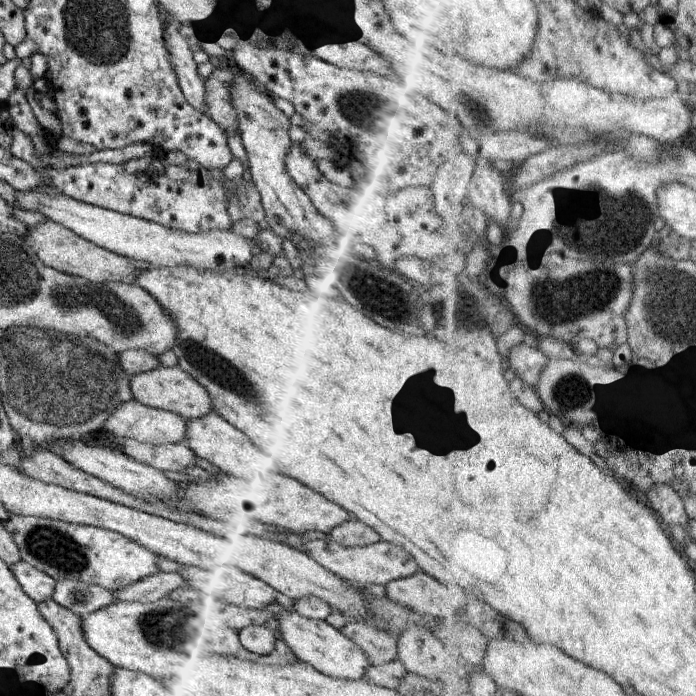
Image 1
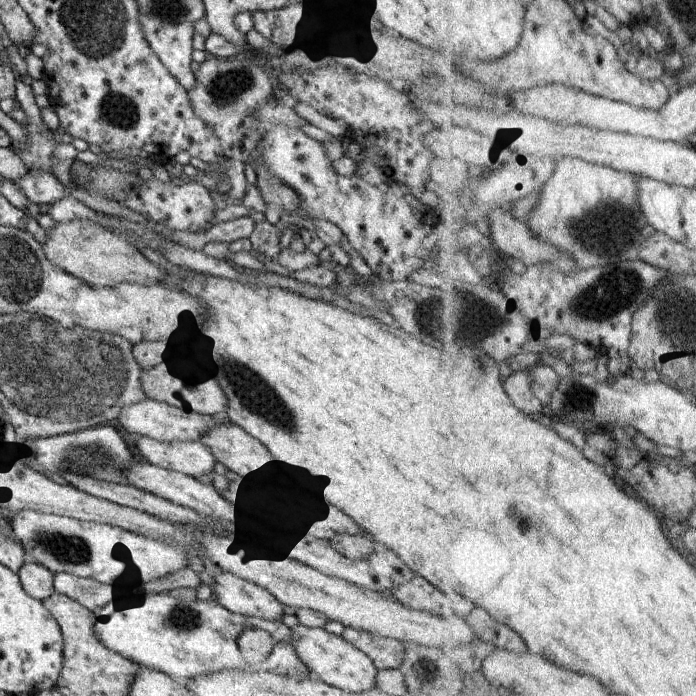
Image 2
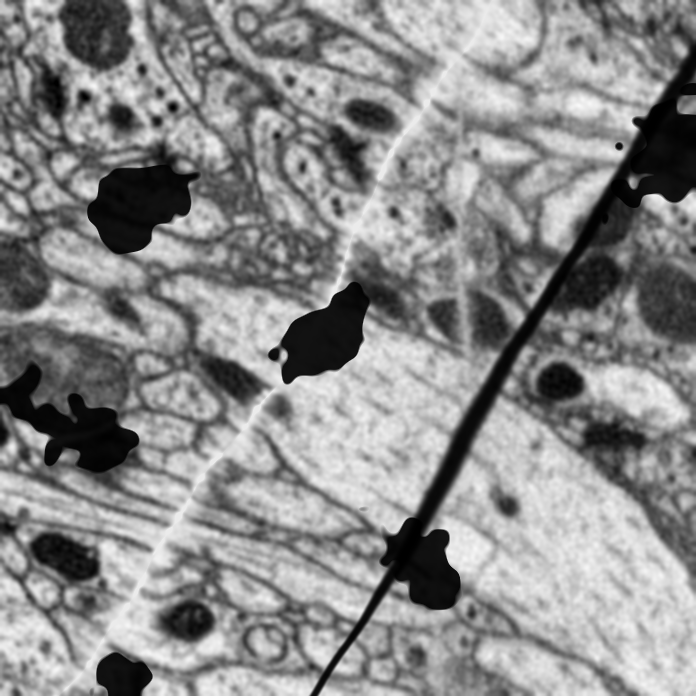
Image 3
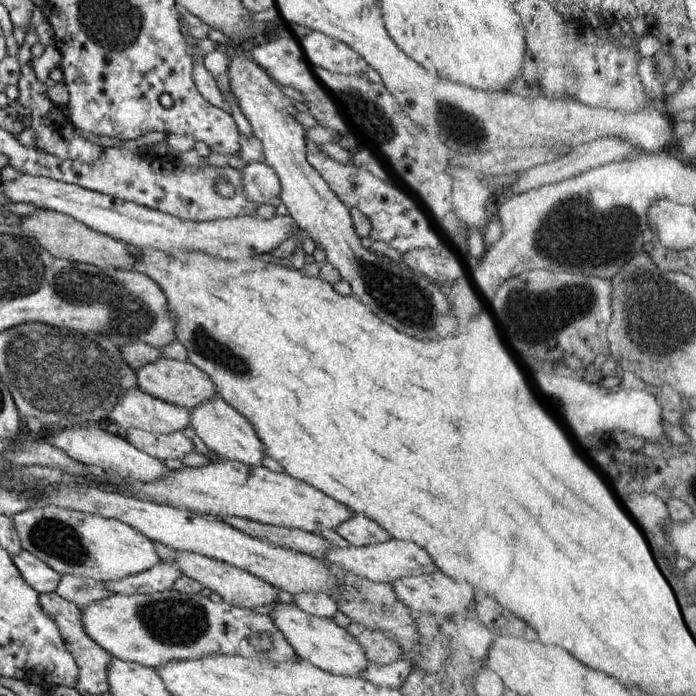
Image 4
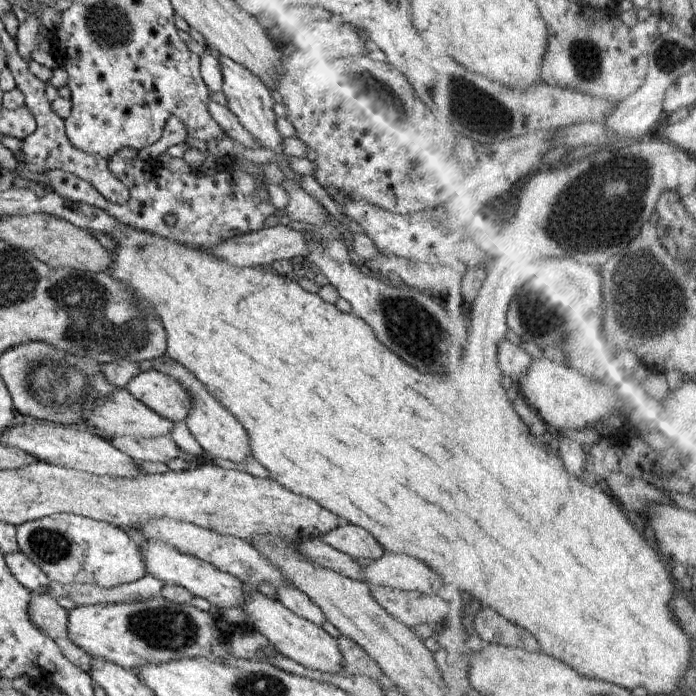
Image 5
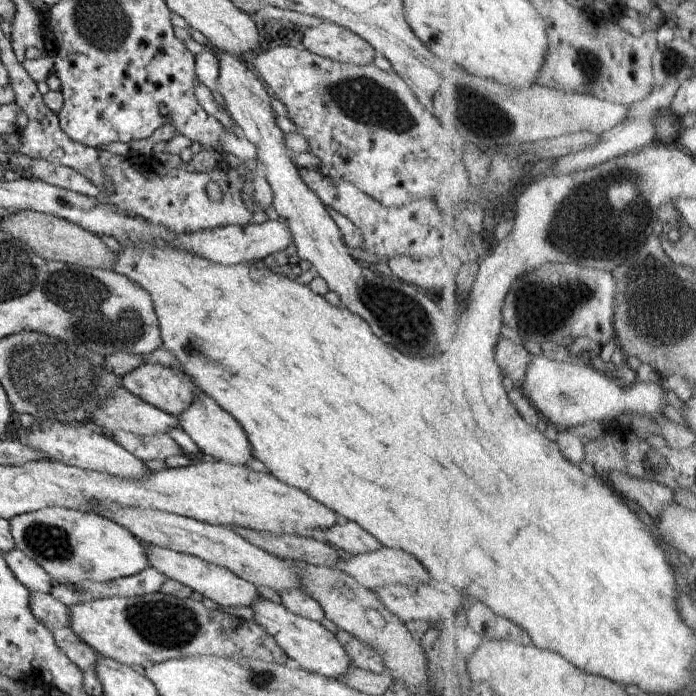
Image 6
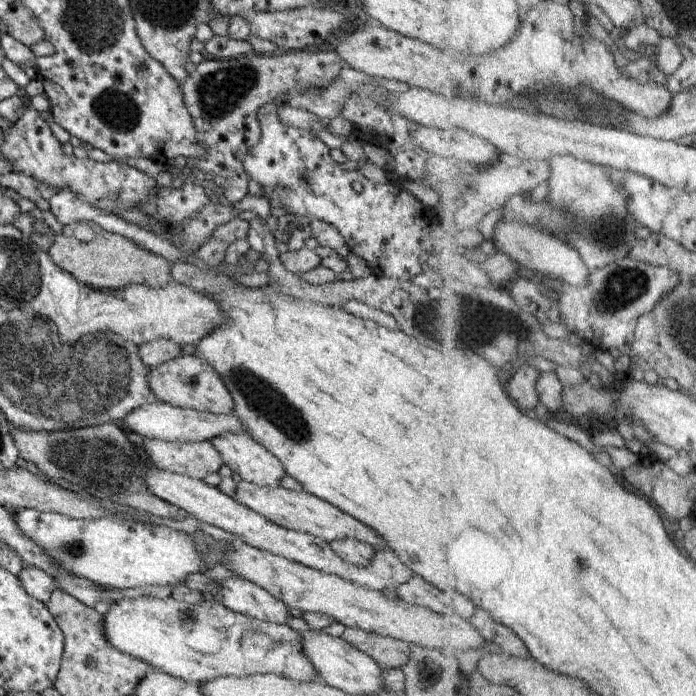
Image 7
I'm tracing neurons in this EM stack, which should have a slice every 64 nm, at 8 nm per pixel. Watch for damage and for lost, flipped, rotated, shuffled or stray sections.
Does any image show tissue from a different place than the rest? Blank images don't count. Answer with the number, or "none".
none

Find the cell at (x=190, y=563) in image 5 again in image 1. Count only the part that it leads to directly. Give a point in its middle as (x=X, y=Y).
(x=232, y=586)

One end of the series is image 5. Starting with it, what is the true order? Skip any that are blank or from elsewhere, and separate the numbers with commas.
5, 6, 4, 1, 3, 2, 7

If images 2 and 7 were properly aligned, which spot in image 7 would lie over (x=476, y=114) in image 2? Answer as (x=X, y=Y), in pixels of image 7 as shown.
(x=476, y=114)

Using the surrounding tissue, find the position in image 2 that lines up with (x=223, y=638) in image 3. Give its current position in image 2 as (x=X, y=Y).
(x=214, y=639)

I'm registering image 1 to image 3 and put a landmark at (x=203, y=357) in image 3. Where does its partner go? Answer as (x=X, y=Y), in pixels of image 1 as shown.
(x=196, y=352)

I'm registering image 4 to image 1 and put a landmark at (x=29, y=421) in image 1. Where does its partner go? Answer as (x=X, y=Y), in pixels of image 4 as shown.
(x=37, y=412)

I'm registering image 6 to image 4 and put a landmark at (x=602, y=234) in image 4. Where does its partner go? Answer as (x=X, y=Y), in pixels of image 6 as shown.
(x=614, y=226)

